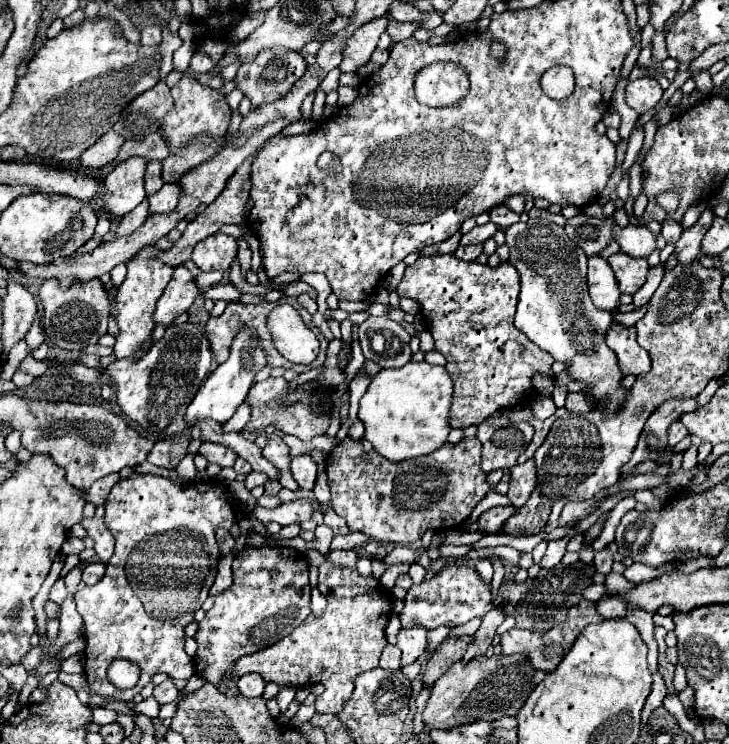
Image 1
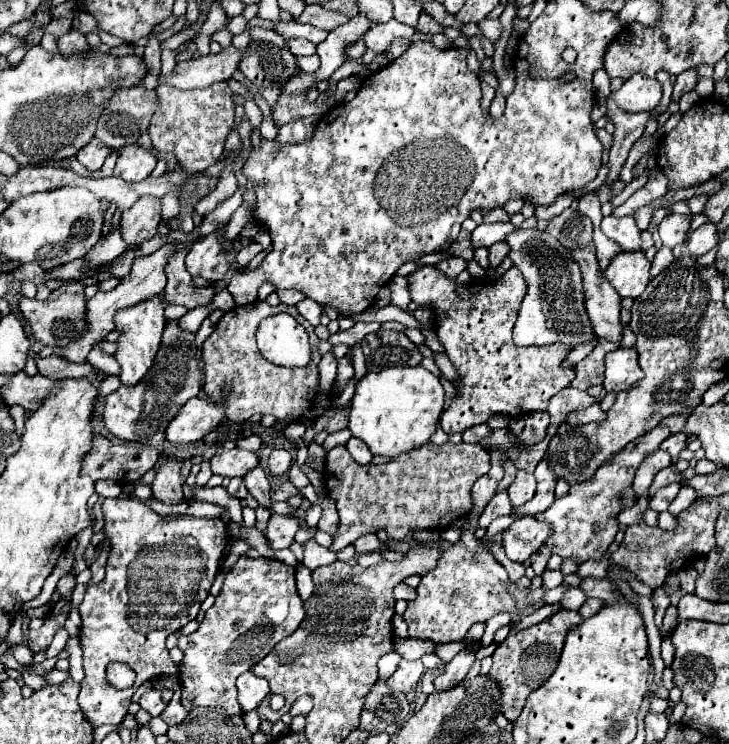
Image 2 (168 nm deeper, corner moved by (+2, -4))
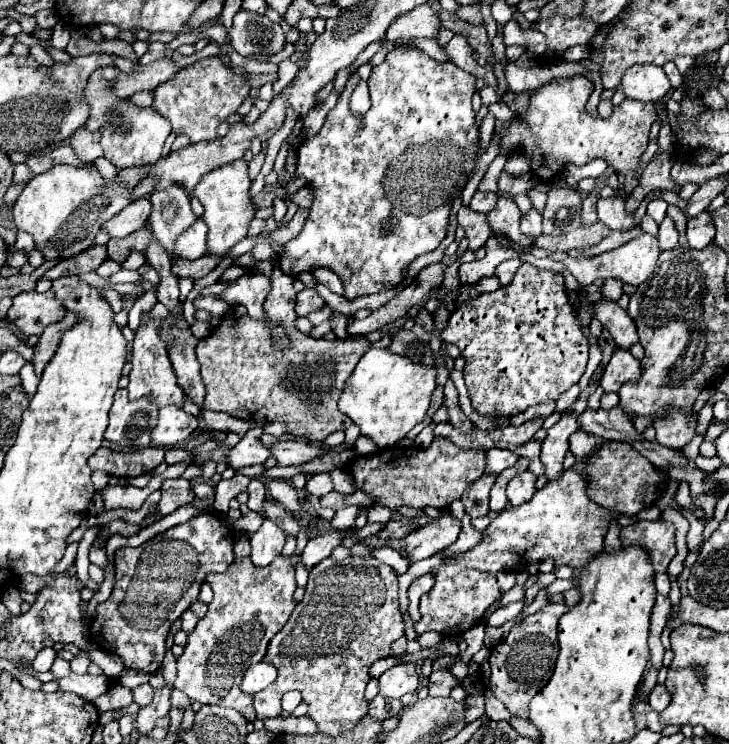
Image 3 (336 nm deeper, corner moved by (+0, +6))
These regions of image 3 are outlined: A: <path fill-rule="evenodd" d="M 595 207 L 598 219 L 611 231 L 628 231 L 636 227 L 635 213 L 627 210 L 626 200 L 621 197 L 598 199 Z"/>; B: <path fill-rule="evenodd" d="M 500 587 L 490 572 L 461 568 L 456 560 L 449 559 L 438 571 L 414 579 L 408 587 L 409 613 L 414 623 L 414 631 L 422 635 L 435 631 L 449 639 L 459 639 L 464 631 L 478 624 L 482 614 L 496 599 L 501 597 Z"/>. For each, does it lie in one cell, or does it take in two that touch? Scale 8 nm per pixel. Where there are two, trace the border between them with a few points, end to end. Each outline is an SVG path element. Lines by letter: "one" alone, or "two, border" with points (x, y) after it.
A: one
B: two, border (431, 573), (433, 584), (419, 599), (418, 619), (414, 624)

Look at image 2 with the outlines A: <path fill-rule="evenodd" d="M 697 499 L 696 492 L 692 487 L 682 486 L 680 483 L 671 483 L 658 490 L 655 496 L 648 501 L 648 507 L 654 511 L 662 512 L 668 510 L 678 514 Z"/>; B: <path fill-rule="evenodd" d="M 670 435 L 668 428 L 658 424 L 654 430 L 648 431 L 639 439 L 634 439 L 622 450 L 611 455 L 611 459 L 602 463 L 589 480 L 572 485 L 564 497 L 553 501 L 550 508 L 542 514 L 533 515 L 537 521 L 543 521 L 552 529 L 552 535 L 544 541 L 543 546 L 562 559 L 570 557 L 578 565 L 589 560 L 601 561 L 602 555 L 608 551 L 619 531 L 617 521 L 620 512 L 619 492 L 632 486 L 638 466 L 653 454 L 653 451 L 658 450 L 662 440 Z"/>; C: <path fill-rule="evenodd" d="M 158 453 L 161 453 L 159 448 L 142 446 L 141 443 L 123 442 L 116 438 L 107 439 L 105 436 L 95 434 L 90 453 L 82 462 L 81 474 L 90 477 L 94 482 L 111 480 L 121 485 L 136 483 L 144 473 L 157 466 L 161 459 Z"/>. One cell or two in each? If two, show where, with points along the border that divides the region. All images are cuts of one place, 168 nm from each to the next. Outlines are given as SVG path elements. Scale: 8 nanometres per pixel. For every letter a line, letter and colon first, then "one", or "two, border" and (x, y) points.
A: two, border (681, 487), (669, 503), (667, 509)
B: one
C: one

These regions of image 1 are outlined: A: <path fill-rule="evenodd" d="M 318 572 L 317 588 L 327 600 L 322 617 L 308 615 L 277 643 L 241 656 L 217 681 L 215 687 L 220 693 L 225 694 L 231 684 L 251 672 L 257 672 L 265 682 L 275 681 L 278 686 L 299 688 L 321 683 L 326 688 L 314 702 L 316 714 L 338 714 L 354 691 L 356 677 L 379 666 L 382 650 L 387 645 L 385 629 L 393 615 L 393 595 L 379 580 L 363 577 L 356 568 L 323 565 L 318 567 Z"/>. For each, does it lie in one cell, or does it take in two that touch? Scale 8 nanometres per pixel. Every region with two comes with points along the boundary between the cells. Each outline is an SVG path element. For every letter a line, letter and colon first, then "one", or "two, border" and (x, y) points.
A: one

